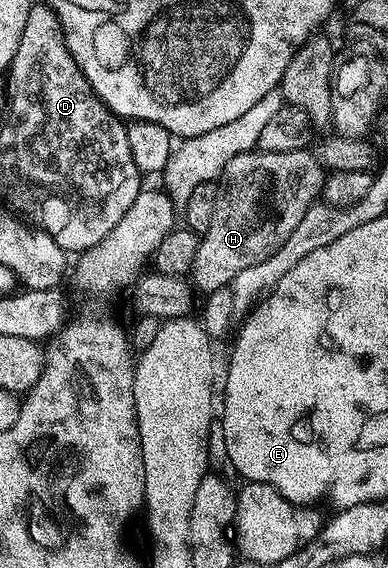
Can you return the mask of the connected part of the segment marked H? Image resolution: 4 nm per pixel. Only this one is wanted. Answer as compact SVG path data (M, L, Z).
M301 149L292 152L245 153L234 157L224 172L218 176L218 197L214 218L210 220L210 229L202 232L202 238L196 245L196 256L190 277L197 288L204 287L205 292L228 287L232 279L242 269L266 261L274 249L282 249L282 241L294 233L298 221L321 198L326 180L326 167L319 158L311 155L311 150Z

